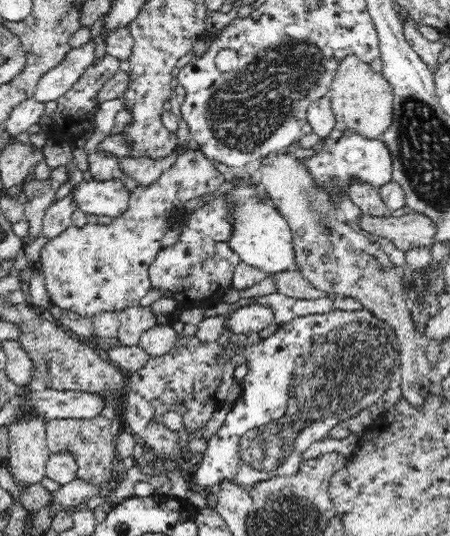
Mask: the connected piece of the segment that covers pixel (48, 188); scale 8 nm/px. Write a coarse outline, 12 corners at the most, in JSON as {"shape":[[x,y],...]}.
{"shape":[[65,166],[50,180],[30,177],[26,191],[25,242],[42,236],[46,210],[68,179]]}

